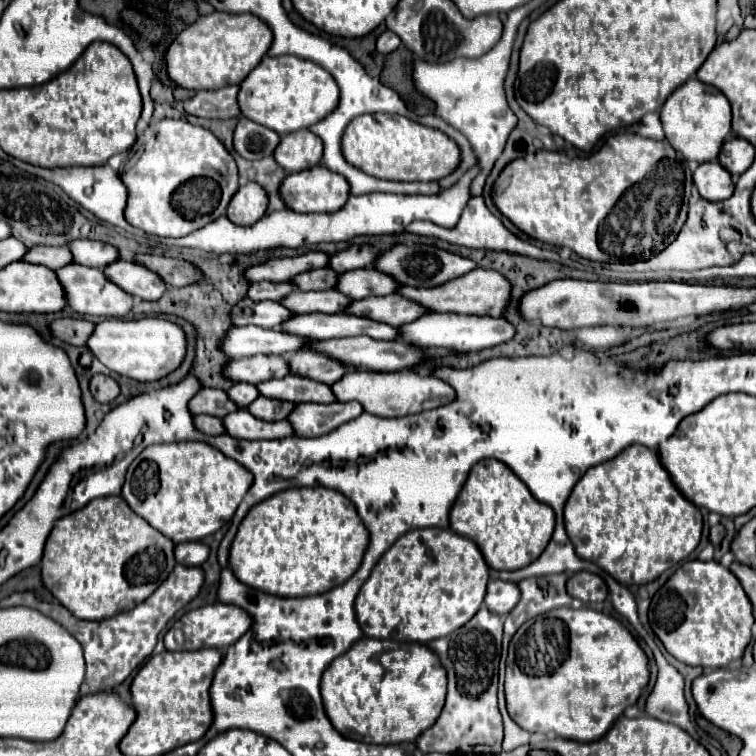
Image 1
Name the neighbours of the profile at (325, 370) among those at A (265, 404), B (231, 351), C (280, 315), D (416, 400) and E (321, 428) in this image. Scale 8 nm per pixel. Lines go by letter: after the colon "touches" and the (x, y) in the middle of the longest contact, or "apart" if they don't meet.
A: apart
B: touches (294, 352)
C: apart
D: touches (339, 378)
E: apart

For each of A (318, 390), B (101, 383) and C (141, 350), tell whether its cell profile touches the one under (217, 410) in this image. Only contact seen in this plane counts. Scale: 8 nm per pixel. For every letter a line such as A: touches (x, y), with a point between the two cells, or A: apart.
A: apart
B: apart
C: apart

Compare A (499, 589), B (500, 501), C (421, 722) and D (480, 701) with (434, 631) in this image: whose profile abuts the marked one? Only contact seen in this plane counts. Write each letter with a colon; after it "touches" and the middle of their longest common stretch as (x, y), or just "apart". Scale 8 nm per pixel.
A: touches (485, 591)
B: touches (473, 542)
C: touches (394, 640)
D: touches (457, 629)

